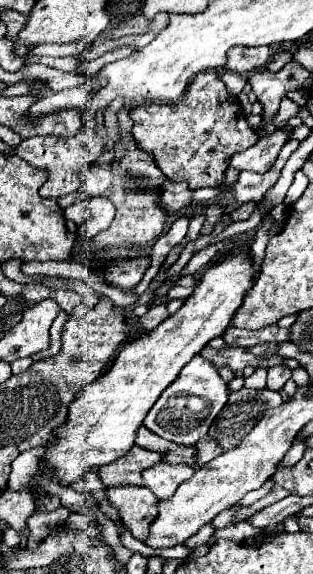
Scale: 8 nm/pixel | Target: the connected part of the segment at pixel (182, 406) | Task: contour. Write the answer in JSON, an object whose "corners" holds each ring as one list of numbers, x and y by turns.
{"corners":[[197,355,181,369,179,377,161,393,161,397,145,417,145,427,155,435,177,445,195,445,203,435,207,435,207,429,227,403,227,397,229,389,219,377,217,367,201,355]]}

